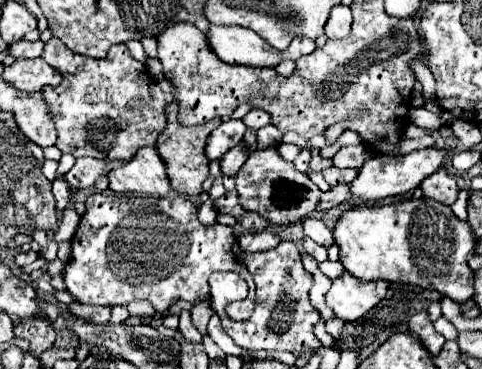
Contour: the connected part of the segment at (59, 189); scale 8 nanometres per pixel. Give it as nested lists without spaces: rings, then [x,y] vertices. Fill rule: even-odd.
[[[61,176],[53,180],[53,196],[57,200],[57,208],[63,210],[69,202],[69,188],[67,188],[67,182]]]

